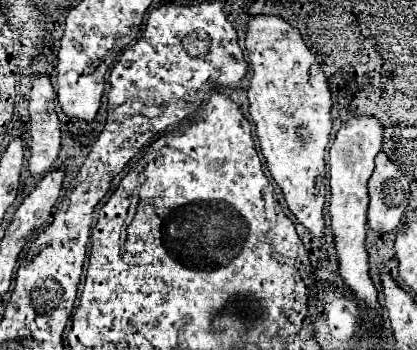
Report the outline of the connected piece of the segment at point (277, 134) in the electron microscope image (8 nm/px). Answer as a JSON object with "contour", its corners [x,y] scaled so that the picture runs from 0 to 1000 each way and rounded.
{"contour":[[[609,46],[595,63],[590,97],[590,137],[595,171],[604,189],[604,223],[595,251],[595,291],[600,291],[600,331],[614,354],[614,389],[624,400],[628,440],[647,480],[652,509],[676,537],[686,583],[695,606],[724,634],[753,674],[772,674],[777,663],[777,554],[782,537],[772,526],[777,509],[777,434],[796,371],[791,343],[791,251],[782,240],[782,217],[758,171],[758,160],[734,137],[719,91],[695,74],[686,57],[667,46]]]}

